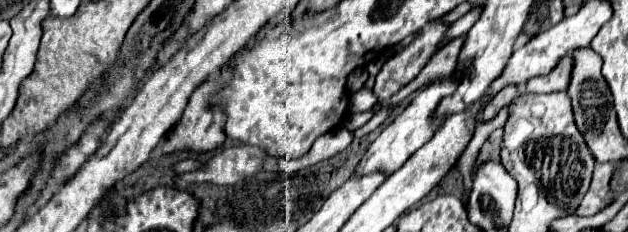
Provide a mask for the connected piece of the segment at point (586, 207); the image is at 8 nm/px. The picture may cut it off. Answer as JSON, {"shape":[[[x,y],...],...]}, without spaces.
{"shape":[[[602,163],[594,169],[592,185],[580,203],[576,215],[594,215],[610,203],[610,177],[612,177],[612,163]]]}

